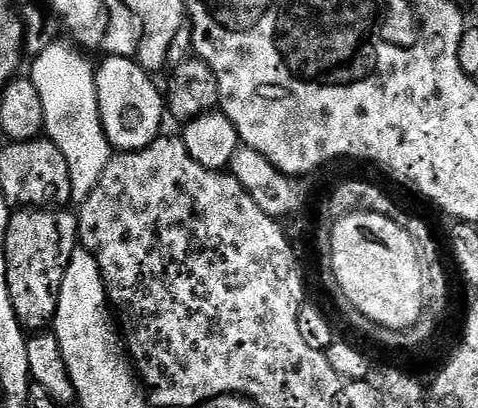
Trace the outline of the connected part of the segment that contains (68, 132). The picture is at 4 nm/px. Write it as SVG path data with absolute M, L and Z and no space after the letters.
M55 41L47 49L36 52L31 78L43 101L44 134L63 153L71 173L71 200L80 205L91 197L95 185L99 185L99 177L103 177L103 169L107 169L115 151L109 146L99 113L94 64L89 64L84 50L69 43Z

